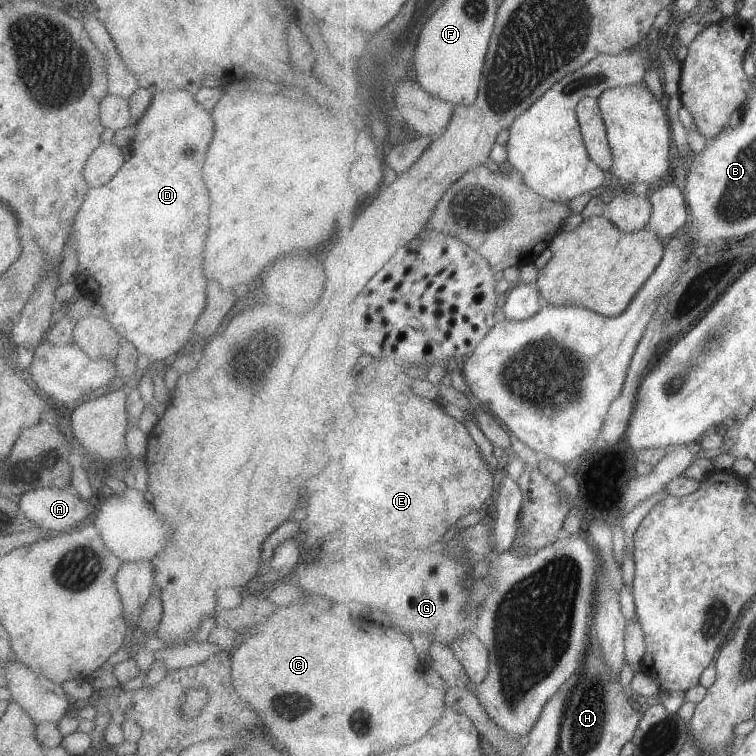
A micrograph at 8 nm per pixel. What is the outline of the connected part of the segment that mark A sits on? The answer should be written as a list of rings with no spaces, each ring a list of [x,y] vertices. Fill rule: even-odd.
[[[37,488],[19,496],[17,508],[35,526],[63,533],[80,527],[87,506],[70,488]]]

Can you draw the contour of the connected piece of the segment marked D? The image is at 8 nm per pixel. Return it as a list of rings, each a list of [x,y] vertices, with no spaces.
[[[169,90],[169,92],[157,92],[151,98],[151,102],[149,102],[149,106],[147,106],[147,110],[143,112],[143,116],[137,120],[135,123],[135,136],[133,136],[133,140],[131,140],[131,144],[127,146],[127,150],[130,152],[129,158],[123,162],[123,166],[113,174],[113,178],[109,180],[106,184],[103,184],[101,187],[93,188],[89,187],[89,190],[85,192],[85,200],[81,200],[81,206],[79,206],[79,212],[75,214],[75,218],[73,218],[73,222],[71,222],[71,232],[67,238],[71,235],[72,243],[75,246],[76,250],[76,259],[77,259],[77,268],[79,268],[79,272],[81,272],[81,276],[91,276],[97,284],[101,284],[101,288],[103,288],[103,292],[111,292],[111,296],[105,296],[105,302],[107,302],[107,298],[109,298],[109,302],[113,302],[113,310],[105,310],[105,315],[103,319],[114,328],[114,330],[120,335],[120,337],[127,342],[131,343],[138,354],[145,354],[145,356],[149,356],[153,361],[151,365],[149,365],[149,369],[147,371],[153,372],[157,367],[164,365],[170,358],[172,358],[185,344],[188,344],[191,340],[193,340],[193,334],[191,330],[193,329],[193,324],[195,324],[195,320],[197,320],[197,316],[201,314],[201,310],[203,310],[203,306],[205,306],[205,278],[203,278],[203,244],[205,244],[205,236],[207,236],[207,224],[209,224],[209,196],[207,196],[207,190],[205,190],[205,184],[203,184],[203,178],[201,178],[201,166],[203,166],[203,160],[205,160],[205,150],[207,150],[207,146],[209,146],[209,142],[211,142],[211,134],[213,134],[213,122],[211,122],[211,114],[209,112],[205,112],[195,100],[193,100],[193,96],[191,94],[187,94],[185,90]]]

